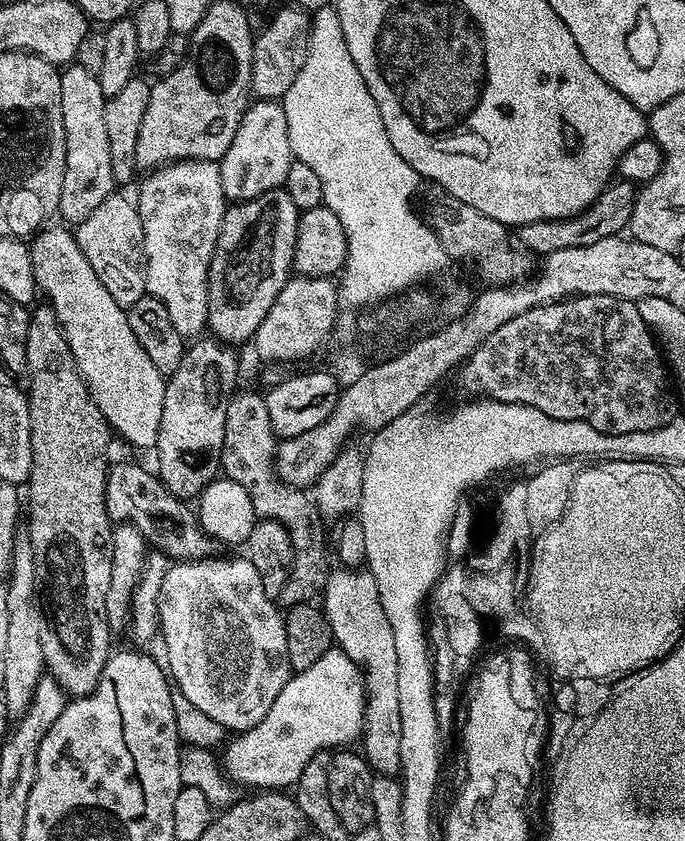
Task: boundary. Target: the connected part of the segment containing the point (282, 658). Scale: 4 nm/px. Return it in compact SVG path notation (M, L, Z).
M213 555L203 560L190 560L187 562L176 562L169 567L166 578L162 578L162 590L160 591L160 626L159 635L164 636L166 647L170 650L170 666L168 672L178 689L179 695L185 696L194 707L202 713L208 714L215 722L224 724L228 730L239 734L247 728L253 728L262 718L266 718L266 710L274 706L274 698L278 698L278 690L286 686L290 675L288 667L288 655L286 654L286 626L281 609L277 607L274 600L266 596L262 588L262 578L247 558L231 560L228 556Z

